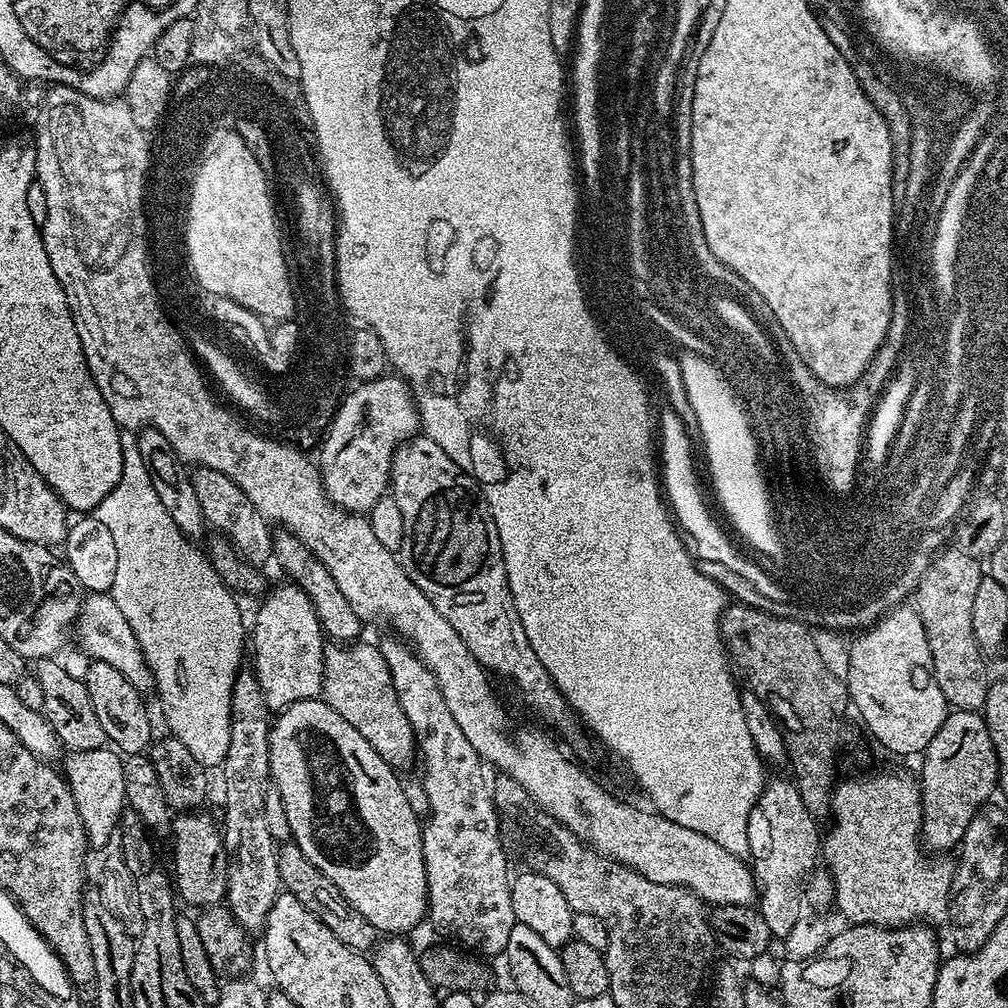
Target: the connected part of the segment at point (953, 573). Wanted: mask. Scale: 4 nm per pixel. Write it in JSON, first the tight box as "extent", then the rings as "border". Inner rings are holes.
{"extent":[914,546,990,712],"border":[[[948,546],[919,576],[914,607],[926,630],[926,642],[930,646],[932,669],[938,686],[955,711],[980,712],[990,683],[990,675],[984,669],[986,657],[974,638],[974,594],[978,593],[982,577],[981,561],[971,551]]]}

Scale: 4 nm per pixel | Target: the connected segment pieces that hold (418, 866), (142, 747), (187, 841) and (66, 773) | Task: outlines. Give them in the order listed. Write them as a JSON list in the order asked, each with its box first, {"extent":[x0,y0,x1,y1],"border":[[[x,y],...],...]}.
[{"extent":[268,698,429,934],"border":[[[322,698],[294,702],[277,716],[280,717],[277,720],[275,717],[271,721],[268,730],[268,753],[270,754],[268,771],[271,783],[276,784],[282,794],[286,822],[290,822],[292,831],[291,839],[300,847],[302,854],[306,854],[306,858],[310,858],[310,862],[314,862],[314,866],[318,866],[318,870],[322,870],[322,874],[326,874],[326,878],[330,878],[330,882],[334,882],[334,886],[338,886],[338,890],[348,899],[350,906],[354,906],[354,910],[358,910],[358,914],[362,914],[362,918],[366,918],[366,922],[375,926],[377,933],[408,934],[404,932],[418,927],[420,919],[424,920],[429,911],[427,874],[423,860],[422,824],[411,810],[410,803],[406,802],[405,795],[402,794],[397,769],[391,768],[380,757],[378,750],[374,750],[374,746],[370,746],[370,742],[366,742],[366,738],[362,738],[362,734],[358,734],[358,730],[354,730],[354,726],[350,726],[350,722],[346,722],[346,718],[342,718],[342,714],[338,714],[338,710],[331,708]]]},{"extent":[82,660,154,757],"border":[[[92,660],[89,665],[82,672],[82,679],[90,694],[90,702],[94,702],[94,714],[98,714],[98,722],[102,722],[107,743],[119,749],[125,757],[147,753],[154,737],[148,721],[150,709],[144,705],[145,697],[128,681],[126,674],[114,670],[110,662]]]},{"extent":[171,810,228,906],"border":[[[188,810],[171,821],[172,832],[172,868],[174,873],[174,888],[179,899],[195,906],[207,906],[221,903],[228,890],[228,856],[224,853],[224,837],[221,829],[208,816],[203,816],[200,810]]]},{"extent":[62,746,126,849],"border":[[[108,746],[81,752],[69,751],[67,755],[63,757],[62,775],[68,781],[68,789],[72,791],[78,814],[88,835],[88,843],[93,849],[107,849],[108,839],[117,835],[118,825],[126,811],[124,760]]]}]

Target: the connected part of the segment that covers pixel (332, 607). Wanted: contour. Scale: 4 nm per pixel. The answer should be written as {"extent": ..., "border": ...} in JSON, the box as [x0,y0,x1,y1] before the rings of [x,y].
{"extent":[272,530,362,646],"border":[[[280,530],[273,535],[272,554],[274,564],[277,564],[288,575],[285,577],[291,583],[297,584],[310,598],[320,619],[320,627],[329,641],[340,646],[347,646],[361,639],[362,621],[358,614],[354,614],[354,606],[350,606],[350,602],[346,602],[346,594],[342,594],[342,590],[338,590],[328,567],[293,532]]]}

